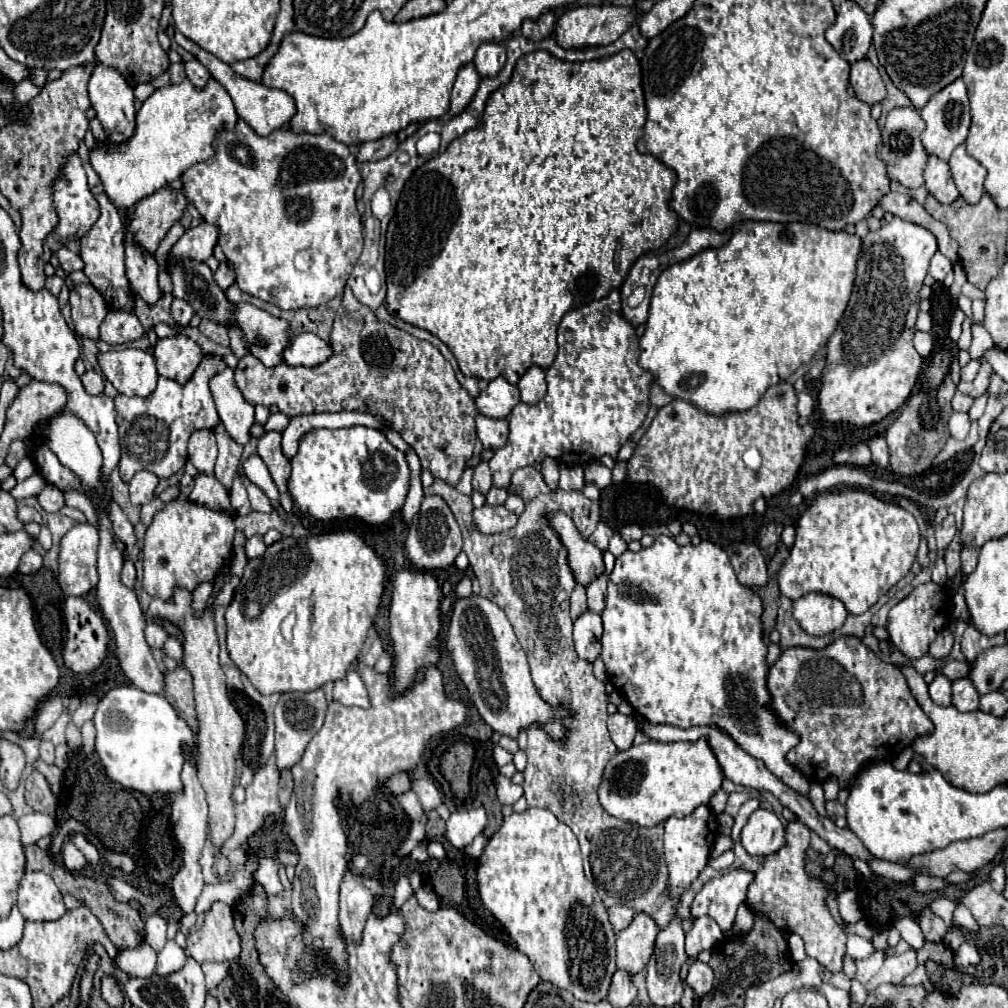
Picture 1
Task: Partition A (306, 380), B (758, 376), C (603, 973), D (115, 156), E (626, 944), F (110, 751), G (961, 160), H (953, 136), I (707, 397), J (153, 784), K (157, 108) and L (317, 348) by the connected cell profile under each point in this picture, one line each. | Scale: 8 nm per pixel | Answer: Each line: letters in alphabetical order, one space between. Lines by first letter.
A
B I
C
D K
E
F J
G
H
L

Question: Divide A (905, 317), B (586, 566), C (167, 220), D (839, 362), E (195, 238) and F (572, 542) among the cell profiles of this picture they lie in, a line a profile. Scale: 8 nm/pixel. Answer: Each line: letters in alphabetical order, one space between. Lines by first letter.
A D
B F
C
E

